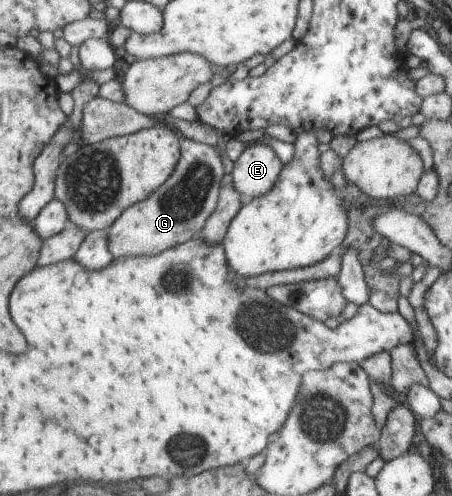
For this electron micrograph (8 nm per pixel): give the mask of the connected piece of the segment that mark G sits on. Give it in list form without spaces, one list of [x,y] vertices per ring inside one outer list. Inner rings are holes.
[[[184,137],[184,155],[173,176],[148,199],[127,209],[111,227],[111,248],[115,257],[157,256],[200,237],[221,204],[226,175],[219,149],[205,141]]]

